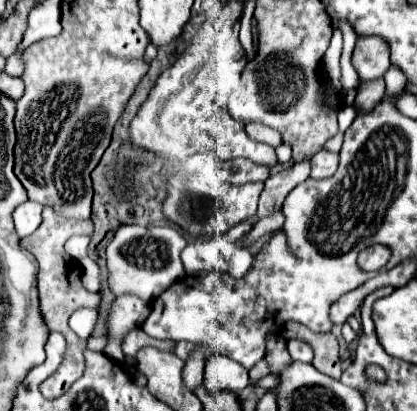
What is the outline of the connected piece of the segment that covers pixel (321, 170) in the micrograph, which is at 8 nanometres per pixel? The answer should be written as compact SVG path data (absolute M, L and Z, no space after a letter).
M319 149L319 153L315 153L311 157L311 177L313 179L331 177L337 171L337 163L339 163L337 153L331 153L327 149Z

